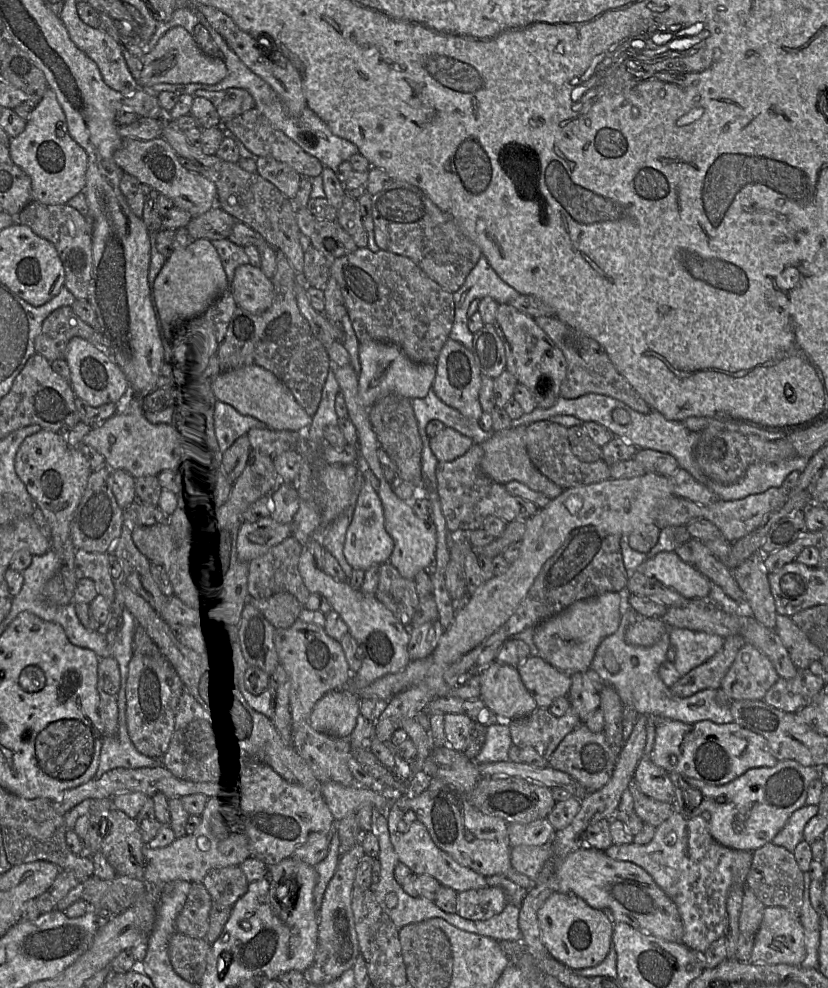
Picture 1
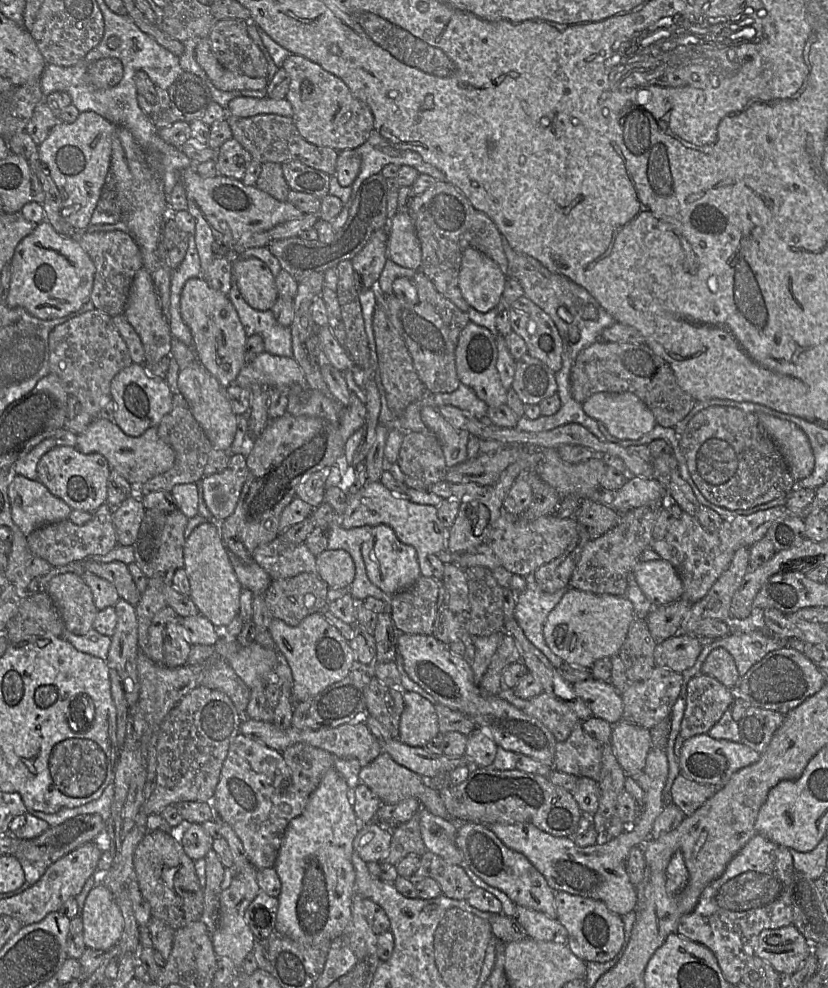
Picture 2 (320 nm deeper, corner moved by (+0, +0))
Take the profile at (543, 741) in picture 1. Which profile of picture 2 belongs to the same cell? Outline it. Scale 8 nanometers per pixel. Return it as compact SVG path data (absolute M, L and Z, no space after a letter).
M578 723L565 741L556 743L553 768L598 782L602 767L602 748L603 745Z

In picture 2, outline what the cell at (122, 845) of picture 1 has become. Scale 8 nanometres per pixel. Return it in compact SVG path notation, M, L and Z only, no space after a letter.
M148 830L134 852L135 878L151 907L152 916L163 920L174 930L200 921L204 904L204 891L195 869L195 861L184 851L180 842L164 830Z

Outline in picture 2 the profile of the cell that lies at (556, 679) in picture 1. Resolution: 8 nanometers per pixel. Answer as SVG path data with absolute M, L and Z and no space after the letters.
M588 679L573 685L575 693L587 704L593 717L600 718L615 725L621 721L623 714L622 694L610 683Z

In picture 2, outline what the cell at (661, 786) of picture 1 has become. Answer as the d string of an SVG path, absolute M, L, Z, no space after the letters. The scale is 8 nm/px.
M679 774L671 786L672 804L681 809L685 816L690 816L721 787L723 786L699 784Z

